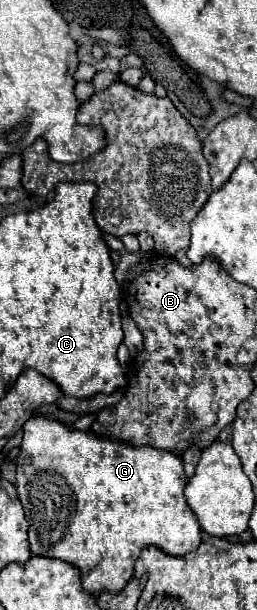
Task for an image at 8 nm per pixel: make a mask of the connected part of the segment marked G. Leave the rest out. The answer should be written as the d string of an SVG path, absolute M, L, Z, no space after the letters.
M42 414L32 416L24 424L22 438L40 438L40 444L38 440L26 440L26 444L20 446L16 460L16 490L30 524L30 550L34 556L50 556L74 564L82 572L84 590L90 594L122 590L134 574L140 550L148 544L154 544L172 556L194 552L200 546L202 528L184 498L188 478L178 454L152 446L132 446L110 436L74 430Z

